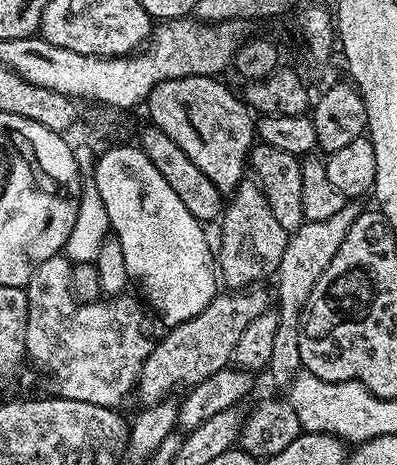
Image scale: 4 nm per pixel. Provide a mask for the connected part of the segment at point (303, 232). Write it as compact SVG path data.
M348 205L326 221L314 221L313 223L305 221L297 231L289 234L288 244L282 253L275 274L279 284L276 295L280 298L278 329L274 333L274 346L266 368L267 374L272 374L272 383L276 387L291 388L297 375L301 374L302 353L298 353L300 312L303 311L318 277L322 277L326 265L330 265L330 261L334 261L334 253L338 253L342 241L346 241L346 233L350 229L350 225L354 225L357 214L357 208L354 209L352 205Z

